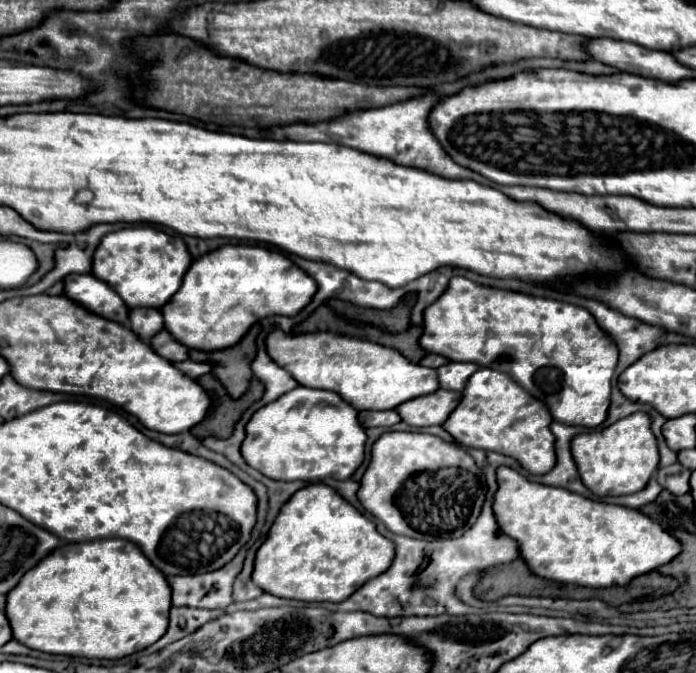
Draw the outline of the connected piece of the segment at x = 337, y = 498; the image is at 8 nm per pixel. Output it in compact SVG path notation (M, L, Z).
M313 483L299 489L293 495L293 501L289 501L289 505L281 509L277 521L269 531L267 541L257 551L253 581L257 581L257 587L261 587L265 593L271 593L275 597L297 599L307 603L311 601L339 603L351 597L359 587L363 587L365 581L385 573L393 563L393 557L395 557L393 541L383 537L371 519L359 513L335 489L323 483Z

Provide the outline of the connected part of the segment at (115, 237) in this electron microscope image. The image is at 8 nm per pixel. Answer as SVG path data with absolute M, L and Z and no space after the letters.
M125 227L101 239L91 273L107 281L129 307L161 309L179 291L189 265L191 253L181 237L169 237L153 227Z

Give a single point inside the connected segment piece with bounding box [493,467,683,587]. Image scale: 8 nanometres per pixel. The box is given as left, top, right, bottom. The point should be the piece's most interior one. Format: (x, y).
(565, 537)

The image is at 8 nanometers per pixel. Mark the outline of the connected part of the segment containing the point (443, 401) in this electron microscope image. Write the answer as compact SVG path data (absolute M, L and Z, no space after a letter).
M437 389L437 393L405 401L405 405L397 407L397 413L401 413L401 419L413 427L443 425L447 417L453 413L453 409L459 405L461 397L461 393Z

